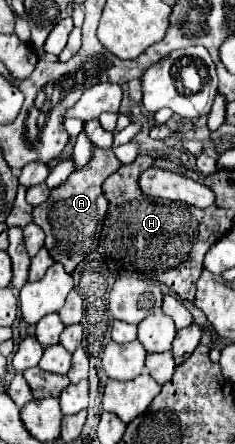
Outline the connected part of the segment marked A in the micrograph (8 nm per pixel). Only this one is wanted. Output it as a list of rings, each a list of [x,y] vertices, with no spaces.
[[[94,147],[94,155],[88,165],[74,171],[60,187],[50,191],[50,199],[44,205],[34,207],[34,223],[46,233],[46,249],[58,263],[64,265],[66,273],[72,273],[76,265],[84,259],[86,247],[98,239],[102,229],[102,219],[108,211],[108,201],[102,193],[102,183],[120,167],[118,157],[112,149]]]

